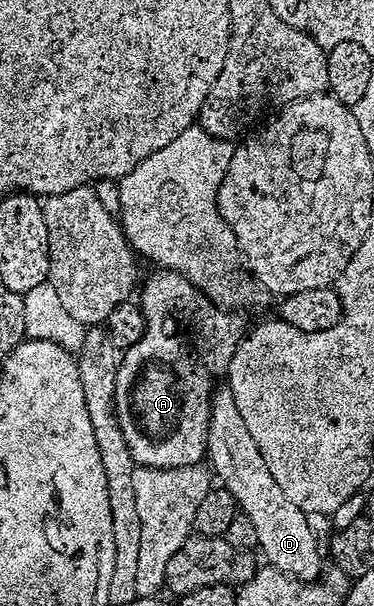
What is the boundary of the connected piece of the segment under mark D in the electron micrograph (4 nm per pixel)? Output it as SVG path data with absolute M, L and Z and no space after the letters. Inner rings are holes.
M227 386L221 387L211 398L211 417L207 427L206 459L211 459L210 467L218 483L226 488L235 499L241 516L251 523L255 531L255 540L263 551L268 565L284 572L292 580L315 582L320 579L319 544L315 541L315 532L307 513L289 502L281 487L270 473L261 450L245 428L241 413L237 410L233 394Z

